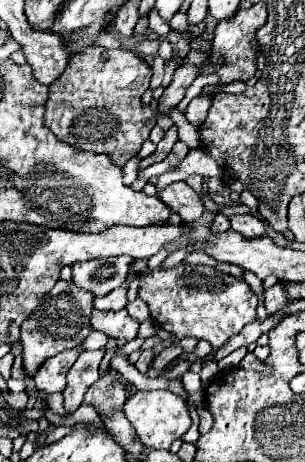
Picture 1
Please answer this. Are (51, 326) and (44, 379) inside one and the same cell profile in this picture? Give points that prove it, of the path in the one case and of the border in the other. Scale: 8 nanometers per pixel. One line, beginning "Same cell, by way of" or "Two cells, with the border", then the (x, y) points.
Two cells, with the border (33, 377), (36, 369), (39, 369), (39, 366), (42, 366), (45, 360), (56, 356), (63, 350), (74, 348), (83, 343)

